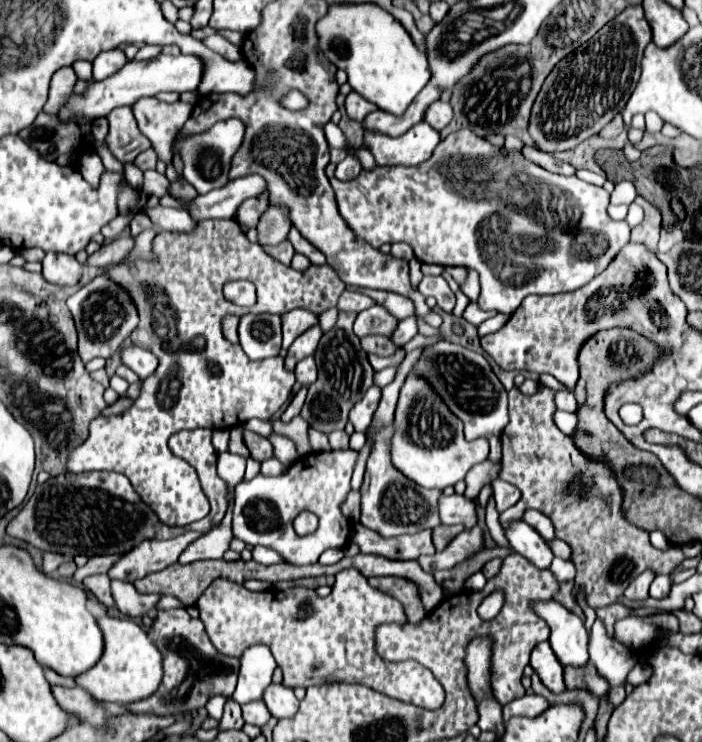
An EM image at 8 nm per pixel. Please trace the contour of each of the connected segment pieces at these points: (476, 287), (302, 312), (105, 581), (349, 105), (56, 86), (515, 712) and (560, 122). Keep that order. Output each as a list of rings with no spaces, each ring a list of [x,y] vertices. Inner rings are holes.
[[[468,269],[468,279],[466,279],[466,285],[462,287],[462,291],[466,293],[466,297],[470,297],[470,301],[478,301],[478,297],[480,297],[480,279],[478,279],[476,271]]]
[[[294,309],[282,315],[282,331],[284,331],[284,343],[282,349],[288,349],[292,341],[302,335],[306,329],[318,323],[318,315],[308,309]]]
[[[92,575],[92,577],[84,579],[84,587],[88,591],[92,591],[98,597],[98,601],[104,603],[106,607],[114,605],[112,593],[110,593],[110,579],[108,579],[108,575]]]
[[[350,91],[350,95],[346,97],[346,113],[348,113],[348,117],[350,119],[354,119],[354,121],[362,121],[368,113],[372,113],[372,111],[376,111],[378,107],[376,105],[372,105],[370,101],[366,101],[362,95],[358,95],[358,93],[354,93],[354,91]]]
[[[62,67],[60,71],[56,71],[50,83],[50,97],[48,97],[48,103],[44,105],[44,111],[56,115],[60,109],[60,103],[64,103],[64,99],[72,93],[74,83],[76,83],[76,73],[72,67]]]
[[[524,695],[520,699],[514,699],[510,703],[504,705],[504,723],[508,723],[508,719],[512,717],[538,717],[540,713],[544,713],[550,705],[546,703],[544,697],[540,695]]]
[[[640,5],[624,9],[618,17],[606,23],[588,43],[576,49],[572,55],[564,57],[552,73],[546,77],[540,95],[532,107],[530,117],[530,135],[542,151],[568,151],[586,141],[592,135],[598,135],[614,115],[628,103],[638,79],[640,79],[640,61],[646,45],[652,41],[652,29],[644,17]]]

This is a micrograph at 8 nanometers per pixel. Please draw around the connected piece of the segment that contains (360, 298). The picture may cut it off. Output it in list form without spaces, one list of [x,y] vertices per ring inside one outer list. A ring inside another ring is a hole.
[[[342,293],[340,301],[338,301],[340,311],[354,311],[354,313],[360,313],[372,305],[376,305],[376,301],[370,299],[368,295],[360,295],[360,293]]]

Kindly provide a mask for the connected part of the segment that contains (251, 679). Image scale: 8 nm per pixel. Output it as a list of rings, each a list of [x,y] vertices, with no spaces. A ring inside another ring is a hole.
[[[254,645],[246,649],[240,657],[240,677],[232,699],[240,705],[260,701],[264,691],[272,683],[274,669],[276,661],[266,645]]]

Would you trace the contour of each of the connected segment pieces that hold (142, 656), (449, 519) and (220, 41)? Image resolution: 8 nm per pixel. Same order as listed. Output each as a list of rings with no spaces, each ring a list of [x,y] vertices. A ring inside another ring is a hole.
[[[108,615],[100,617],[98,625],[104,633],[104,655],[90,671],[78,675],[76,683],[104,703],[128,705],[156,693],[164,677],[162,655],[146,631],[132,619],[114,619]]]
[[[442,495],[438,501],[438,511],[440,511],[440,521],[446,525],[462,523],[468,529],[476,525],[476,505],[464,495],[452,495],[446,497]]]
[[[222,35],[206,37],[202,43],[204,43],[208,49],[216,51],[218,55],[222,55],[224,59],[228,59],[228,61],[240,61],[240,59],[242,59],[242,49],[236,47],[236,45],[232,45],[232,43],[230,43],[228,39],[224,39]]]

